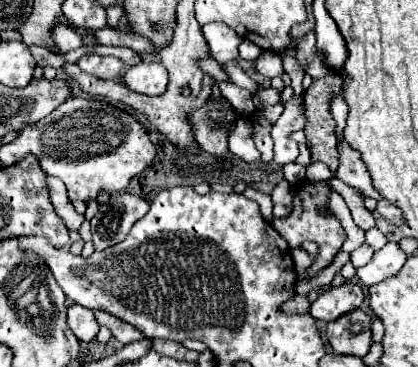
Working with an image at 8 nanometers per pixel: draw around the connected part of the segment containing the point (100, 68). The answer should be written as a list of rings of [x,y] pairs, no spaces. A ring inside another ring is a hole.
[[[91,54],[91,56],[83,56],[79,62],[77,62],[77,66],[83,70],[83,72],[87,72],[87,74],[91,74],[91,76],[95,76],[95,78],[103,78],[103,80],[115,80],[117,76],[121,76],[123,74],[123,70],[125,70],[125,64],[123,64],[123,60],[119,60],[119,58],[115,58],[115,56],[95,56],[95,54]]]

